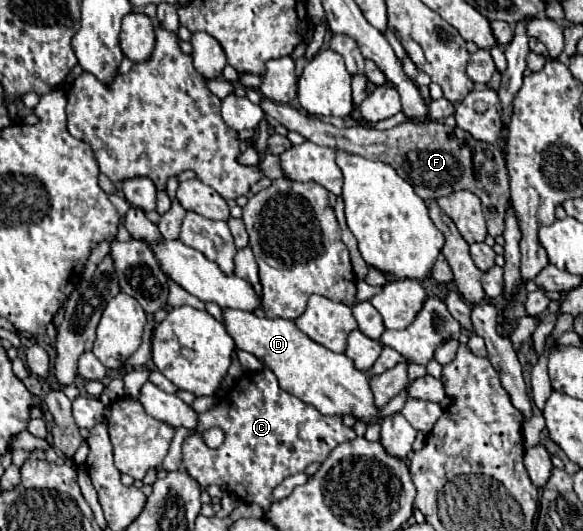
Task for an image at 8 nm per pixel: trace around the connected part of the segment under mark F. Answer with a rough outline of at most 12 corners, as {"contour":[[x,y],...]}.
{"contour":[[285,103],[267,117],[315,145],[389,163],[425,201],[457,189],[505,229],[509,177],[493,143],[439,121],[339,129]]}

